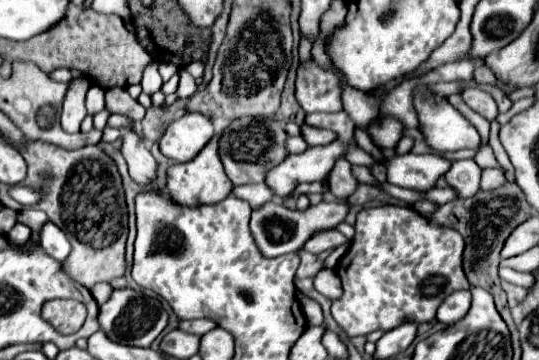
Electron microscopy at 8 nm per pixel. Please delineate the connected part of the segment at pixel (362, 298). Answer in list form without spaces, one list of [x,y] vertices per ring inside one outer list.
[[[408,206],[364,208],[358,212],[354,228],[354,240],[336,266],[344,294],[332,302],[332,316],[350,338],[366,336],[374,330],[386,332],[404,322],[428,322],[436,316],[438,306],[450,292],[470,288],[462,268],[464,240],[458,230],[434,224]]]

